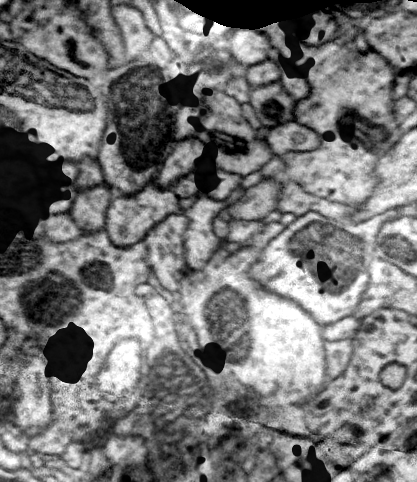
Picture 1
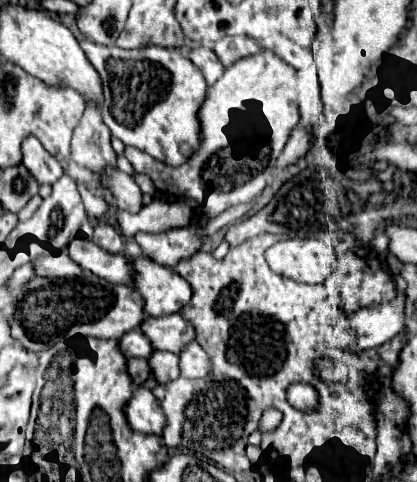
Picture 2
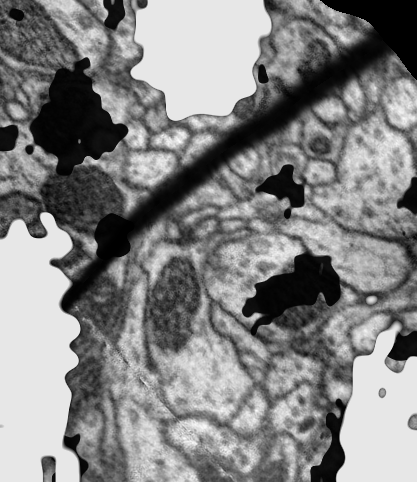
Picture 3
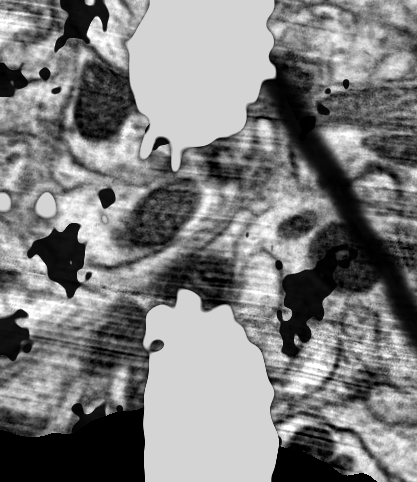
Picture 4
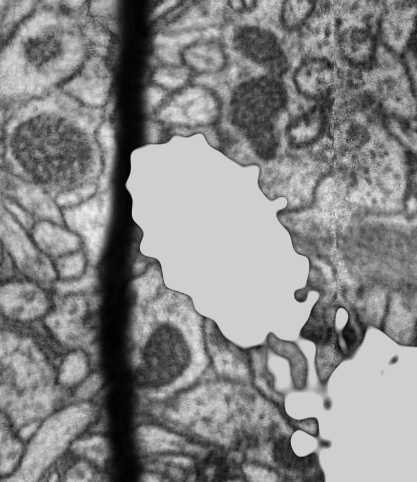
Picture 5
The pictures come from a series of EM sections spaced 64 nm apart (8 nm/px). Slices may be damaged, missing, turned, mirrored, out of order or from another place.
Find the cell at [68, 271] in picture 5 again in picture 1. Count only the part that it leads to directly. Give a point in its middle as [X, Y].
[262, 72]

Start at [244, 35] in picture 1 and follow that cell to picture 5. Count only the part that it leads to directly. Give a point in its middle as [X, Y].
[50, 238]

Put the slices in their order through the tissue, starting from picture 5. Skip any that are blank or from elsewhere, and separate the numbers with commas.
5, 3, 4, 2, 1

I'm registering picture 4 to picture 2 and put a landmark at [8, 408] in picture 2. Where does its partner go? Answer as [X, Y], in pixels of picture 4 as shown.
[395, 57]

